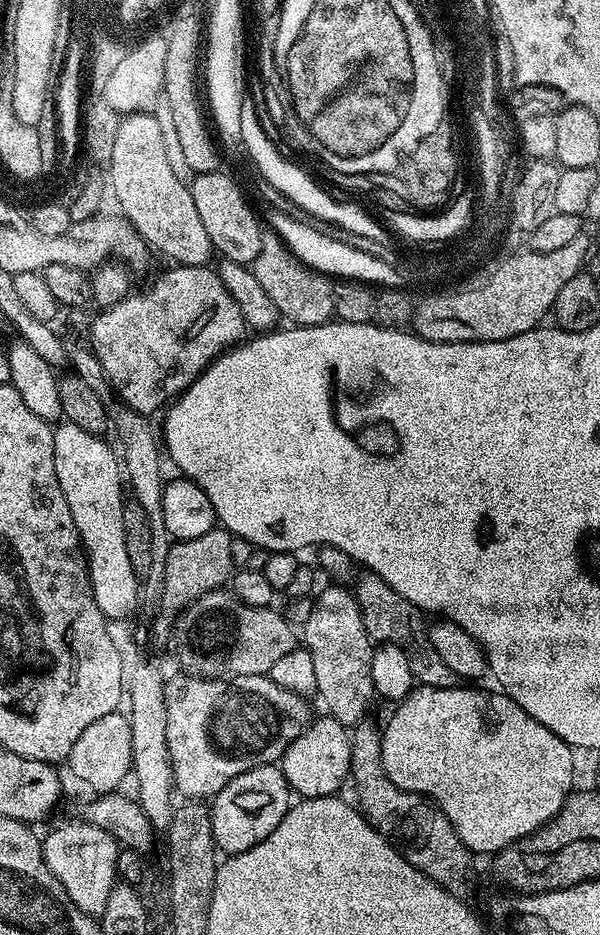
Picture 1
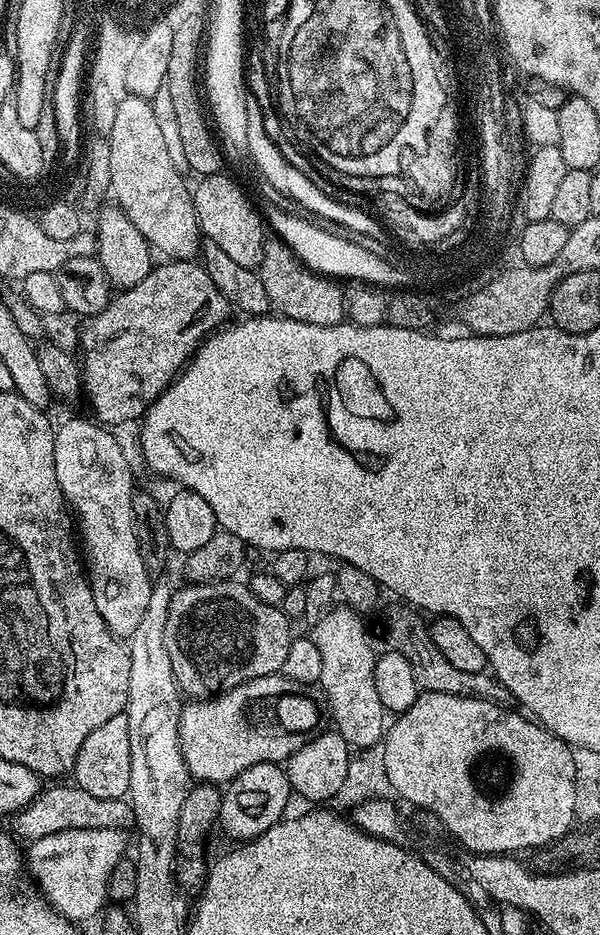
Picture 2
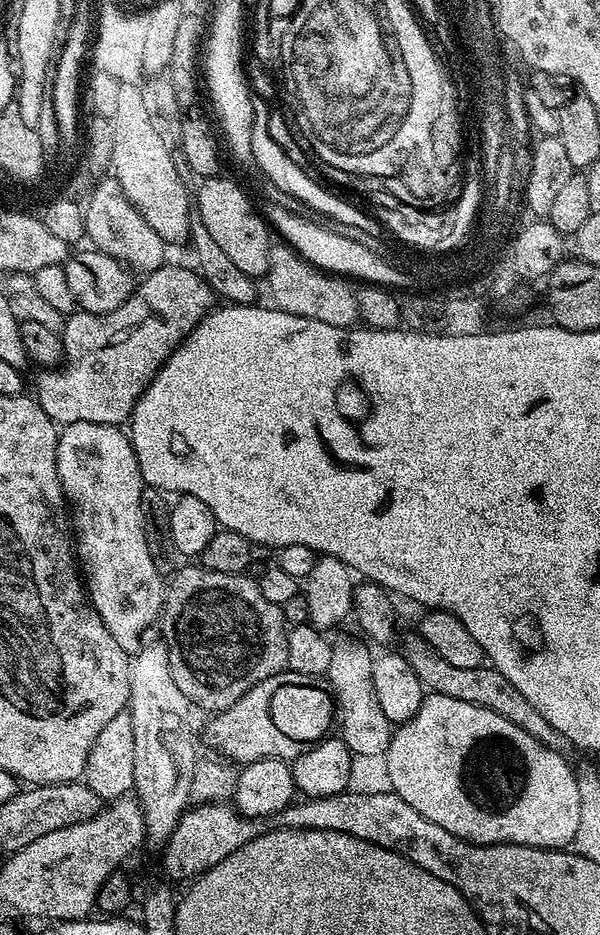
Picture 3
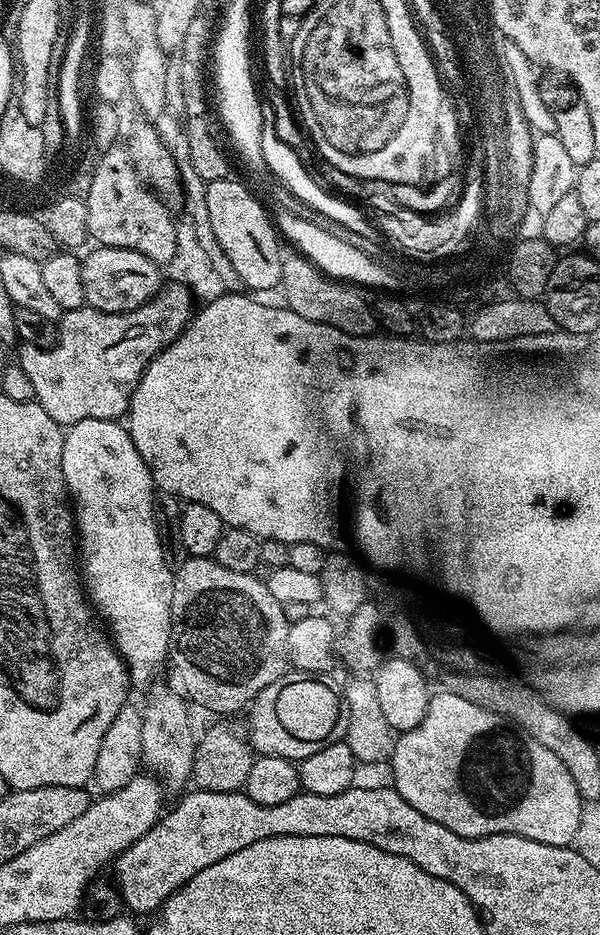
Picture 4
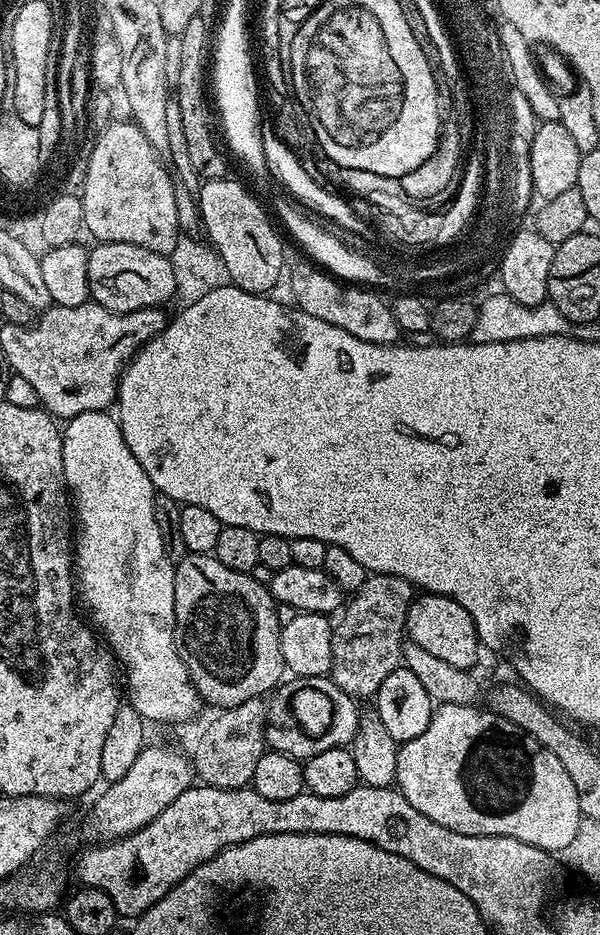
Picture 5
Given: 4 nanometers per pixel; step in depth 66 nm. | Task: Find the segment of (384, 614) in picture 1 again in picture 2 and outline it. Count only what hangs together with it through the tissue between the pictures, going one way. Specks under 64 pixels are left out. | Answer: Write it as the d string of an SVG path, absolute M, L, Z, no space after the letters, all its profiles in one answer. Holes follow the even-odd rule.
M411 606L400 607L404 608L392 608L384 616L384 628L388 631L387 647L393 652L402 654L402 658L410 662L414 670L414 682L418 682L420 689L438 694L482 698L492 700L495 704L507 705L509 703L508 691L500 685L500 681L491 671L457 670L452 663L446 662L446 657L438 651L438 646L434 646L434 638L430 638L425 617Z

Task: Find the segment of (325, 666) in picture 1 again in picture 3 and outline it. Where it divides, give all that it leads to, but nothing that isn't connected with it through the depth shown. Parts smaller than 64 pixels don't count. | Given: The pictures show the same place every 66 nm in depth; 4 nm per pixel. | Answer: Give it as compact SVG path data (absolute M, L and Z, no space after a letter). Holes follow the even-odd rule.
M360 644L337 645L331 656L326 682L333 695L340 739L355 754L383 754L392 740L394 726L378 703L373 680L373 653Z

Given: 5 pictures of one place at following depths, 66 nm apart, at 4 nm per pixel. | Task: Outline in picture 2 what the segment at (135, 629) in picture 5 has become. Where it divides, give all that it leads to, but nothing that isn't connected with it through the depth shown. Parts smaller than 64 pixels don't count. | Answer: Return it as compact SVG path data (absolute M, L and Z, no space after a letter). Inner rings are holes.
M68 420L61 428L59 425L55 429L54 470L58 474L58 486L62 486L62 494L78 525L78 536L86 557L86 575L94 594L94 606L98 606L102 622L106 622L106 626L116 637L128 638L138 622L142 622L142 614L146 614L146 604L150 602L154 580L148 570L149 561L143 556L145 553L137 531L138 515L132 509L134 487L132 488L132 468L128 465L128 456L124 453L123 446L108 433L111 431L107 427L88 420Z

